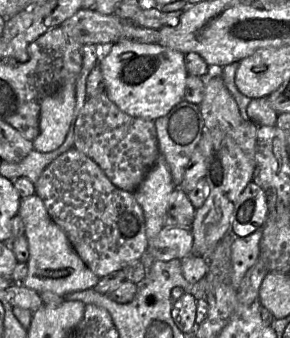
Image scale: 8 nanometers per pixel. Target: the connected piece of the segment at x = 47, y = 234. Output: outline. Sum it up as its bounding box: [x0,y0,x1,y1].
[18,193,100,297]

